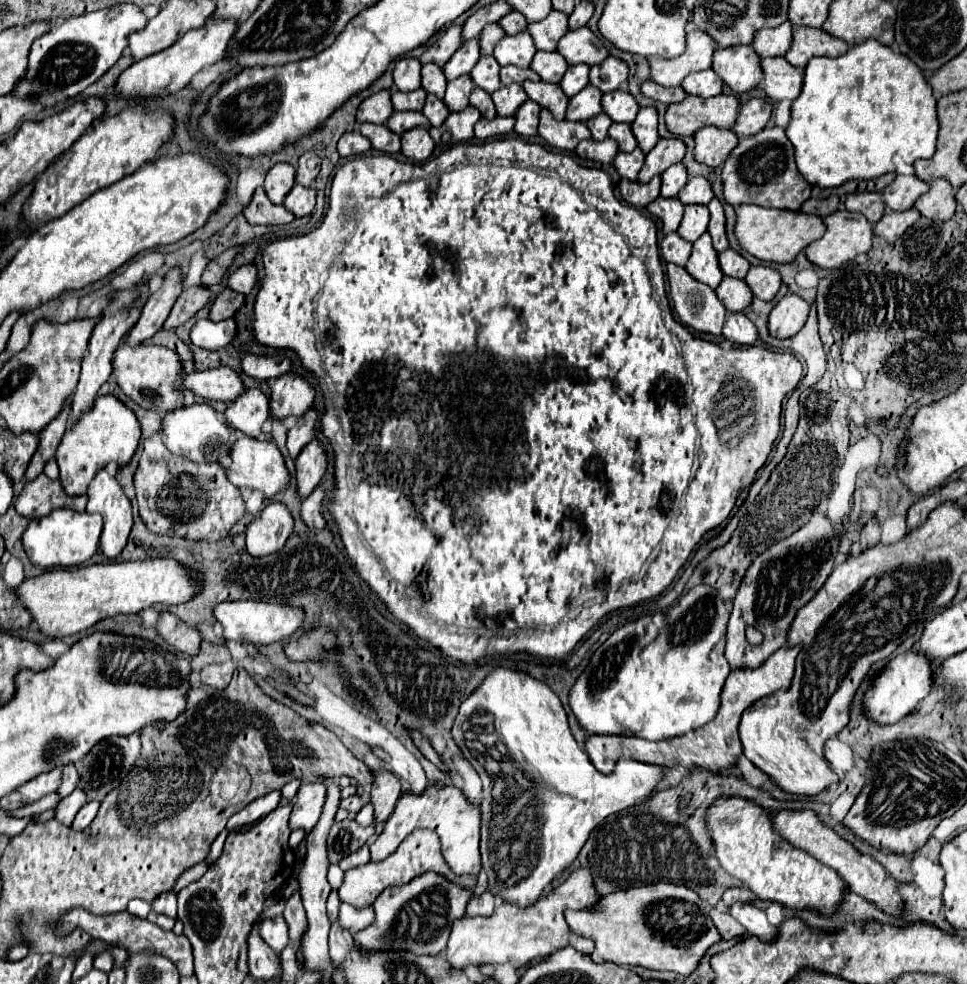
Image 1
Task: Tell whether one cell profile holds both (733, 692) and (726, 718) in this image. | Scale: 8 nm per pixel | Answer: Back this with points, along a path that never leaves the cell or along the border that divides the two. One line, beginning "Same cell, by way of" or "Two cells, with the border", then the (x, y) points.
Same cell, by way of (724, 702)

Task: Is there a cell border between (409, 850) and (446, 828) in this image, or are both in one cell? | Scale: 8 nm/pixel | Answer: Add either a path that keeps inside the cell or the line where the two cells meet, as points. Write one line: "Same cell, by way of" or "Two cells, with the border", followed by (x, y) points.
Two cells, with the border (384, 860), (397, 851), (397, 848), (405, 841), (409, 834), (412, 834), (416, 829), (427, 829), (437, 833), (445, 861)

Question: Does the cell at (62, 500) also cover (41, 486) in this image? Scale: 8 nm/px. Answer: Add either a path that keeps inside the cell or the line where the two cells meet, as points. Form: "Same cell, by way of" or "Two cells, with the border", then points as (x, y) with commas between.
Same cell, by way of (62, 499)

